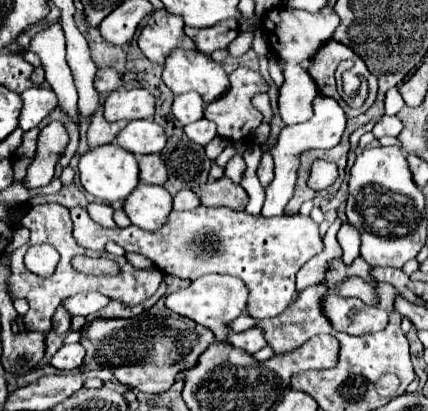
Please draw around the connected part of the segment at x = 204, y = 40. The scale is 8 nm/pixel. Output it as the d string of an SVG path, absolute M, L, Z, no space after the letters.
M230 18L230 20L218 22L210 28L186 26L184 32L194 40L198 50L202 50L204 54L212 54L218 48L226 48L240 34L240 26L234 18Z

